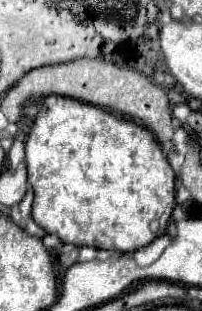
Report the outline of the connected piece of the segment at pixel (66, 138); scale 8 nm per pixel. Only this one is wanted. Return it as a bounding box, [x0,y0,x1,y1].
[25,96,175,252]

